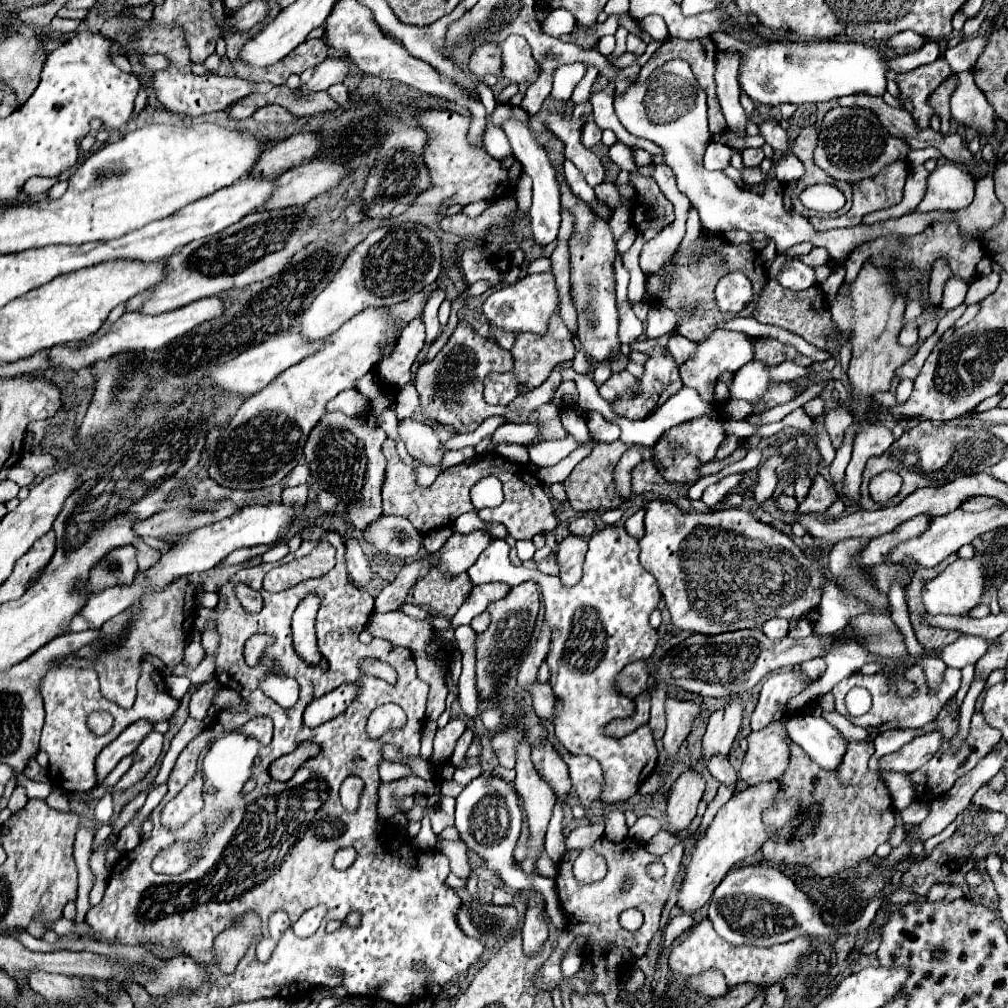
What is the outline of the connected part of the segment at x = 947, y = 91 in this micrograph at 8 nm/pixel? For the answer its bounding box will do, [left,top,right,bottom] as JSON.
[931,75,955,135]

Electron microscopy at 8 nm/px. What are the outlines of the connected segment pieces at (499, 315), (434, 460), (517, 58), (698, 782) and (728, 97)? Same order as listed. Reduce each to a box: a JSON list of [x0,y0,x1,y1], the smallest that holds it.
[[483,273,559,333],[397,419,443,465],[497,35,539,83],[665,769,705,835],[715,51,745,135]]

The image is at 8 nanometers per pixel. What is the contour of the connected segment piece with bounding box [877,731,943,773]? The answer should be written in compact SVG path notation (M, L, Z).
M931 731L921 737L915 737L907 745L903 745L899 751L885 755L879 759L877 771L879 773L913 773L919 767L923 767L939 749L941 745L941 733Z

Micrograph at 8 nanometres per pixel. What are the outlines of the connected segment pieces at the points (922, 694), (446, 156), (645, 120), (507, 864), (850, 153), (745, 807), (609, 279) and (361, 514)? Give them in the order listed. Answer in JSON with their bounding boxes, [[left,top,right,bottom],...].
[[833,665,961,734],[417,111,521,211],[613,59,1003,261],[455,769,567,929],[813,107,911,183],[677,781,779,913],[557,173,621,361],[305,385,393,531]]

